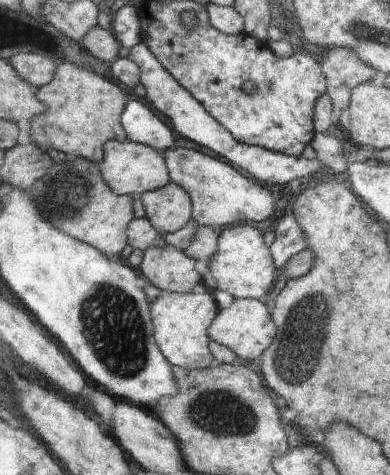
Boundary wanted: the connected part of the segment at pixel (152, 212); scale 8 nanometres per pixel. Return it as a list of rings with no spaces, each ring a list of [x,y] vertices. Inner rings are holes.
[[[169,181],[163,188],[144,192],[140,199],[145,218],[163,235],[186,227],[192,220],[191,196],[181,185]]]

